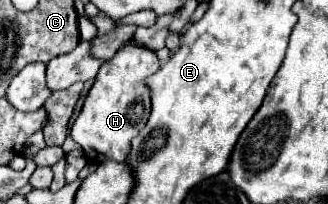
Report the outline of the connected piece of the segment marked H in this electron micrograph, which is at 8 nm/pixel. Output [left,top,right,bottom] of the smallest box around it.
[71,40,161,162]

